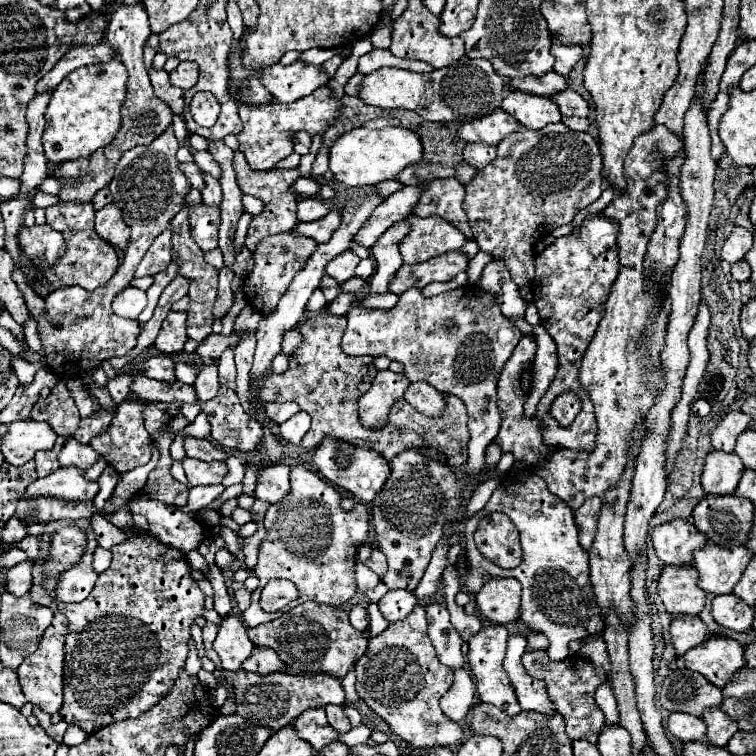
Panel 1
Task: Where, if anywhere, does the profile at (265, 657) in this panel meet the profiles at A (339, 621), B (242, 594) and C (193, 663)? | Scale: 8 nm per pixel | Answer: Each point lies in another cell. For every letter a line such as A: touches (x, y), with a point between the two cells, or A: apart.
A: touches (276, 653)
B: apart
C: apart

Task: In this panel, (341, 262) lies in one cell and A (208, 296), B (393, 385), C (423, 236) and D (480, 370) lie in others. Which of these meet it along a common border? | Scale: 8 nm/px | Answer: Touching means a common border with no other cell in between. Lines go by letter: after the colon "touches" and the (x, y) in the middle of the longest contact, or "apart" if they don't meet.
A: apart
B: apart
C: apart
D: apart

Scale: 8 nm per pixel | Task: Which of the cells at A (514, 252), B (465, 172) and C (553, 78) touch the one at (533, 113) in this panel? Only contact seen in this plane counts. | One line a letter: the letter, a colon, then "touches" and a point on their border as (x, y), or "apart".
A: touches (541, 127)
B: apart
C: touches (529, 92)

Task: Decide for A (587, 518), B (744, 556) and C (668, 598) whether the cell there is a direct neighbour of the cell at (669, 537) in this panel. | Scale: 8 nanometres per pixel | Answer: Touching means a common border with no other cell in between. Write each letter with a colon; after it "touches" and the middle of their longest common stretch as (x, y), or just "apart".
A: apart
B: touches (696, 550)
C: touches (678, 565)

